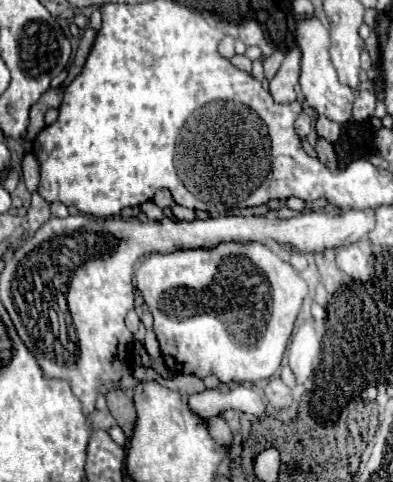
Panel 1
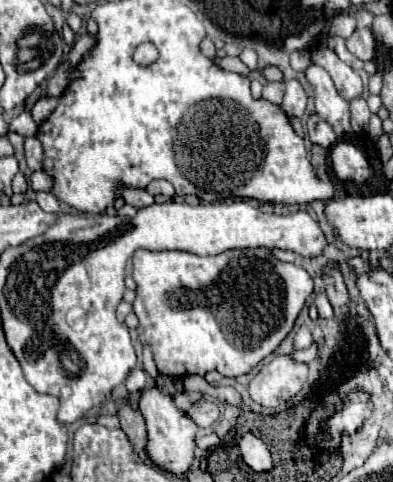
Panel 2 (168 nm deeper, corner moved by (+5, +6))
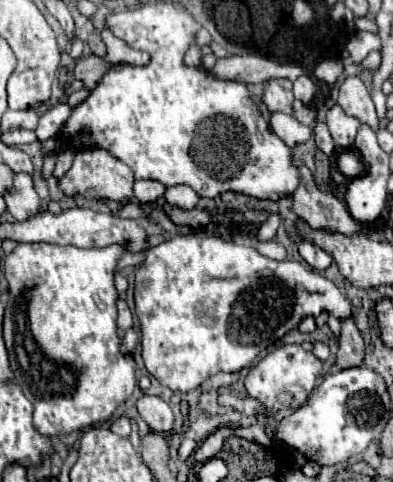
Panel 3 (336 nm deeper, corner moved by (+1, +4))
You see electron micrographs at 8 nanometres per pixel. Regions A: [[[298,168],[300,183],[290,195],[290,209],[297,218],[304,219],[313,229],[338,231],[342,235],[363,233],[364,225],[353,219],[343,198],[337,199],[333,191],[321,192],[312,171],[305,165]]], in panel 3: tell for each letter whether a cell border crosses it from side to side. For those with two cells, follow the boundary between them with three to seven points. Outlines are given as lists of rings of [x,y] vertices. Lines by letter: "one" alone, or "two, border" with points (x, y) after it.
A: one

